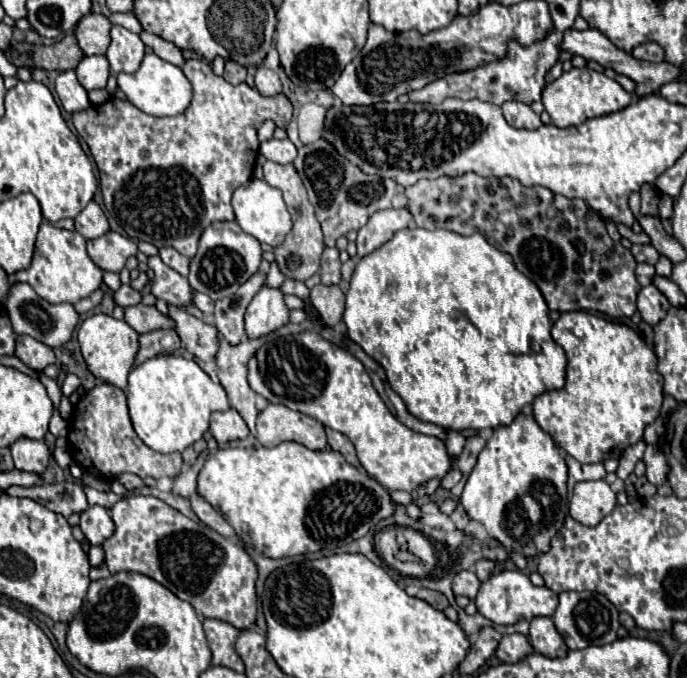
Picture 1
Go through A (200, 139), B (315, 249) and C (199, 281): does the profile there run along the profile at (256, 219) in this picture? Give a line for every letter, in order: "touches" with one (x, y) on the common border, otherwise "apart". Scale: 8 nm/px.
A: touches (232, 196)
B: touches (286, 209)
C: touches (246, 232)

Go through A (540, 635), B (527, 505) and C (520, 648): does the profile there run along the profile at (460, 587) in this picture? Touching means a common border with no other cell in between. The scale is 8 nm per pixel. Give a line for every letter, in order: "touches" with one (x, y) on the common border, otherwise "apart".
A: apart
B: apart
C: apart

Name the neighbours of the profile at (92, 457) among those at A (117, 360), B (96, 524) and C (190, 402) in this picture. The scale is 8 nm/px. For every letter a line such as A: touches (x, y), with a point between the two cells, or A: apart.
A: touches (115, 385)
B: apart
C: touches (138, 436)

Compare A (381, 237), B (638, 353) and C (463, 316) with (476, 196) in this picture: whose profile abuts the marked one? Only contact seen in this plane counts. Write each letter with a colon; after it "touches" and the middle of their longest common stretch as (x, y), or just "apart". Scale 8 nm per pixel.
A: touches (411, 216)
B: touches (583, 309)
C: touches (498, 249)

